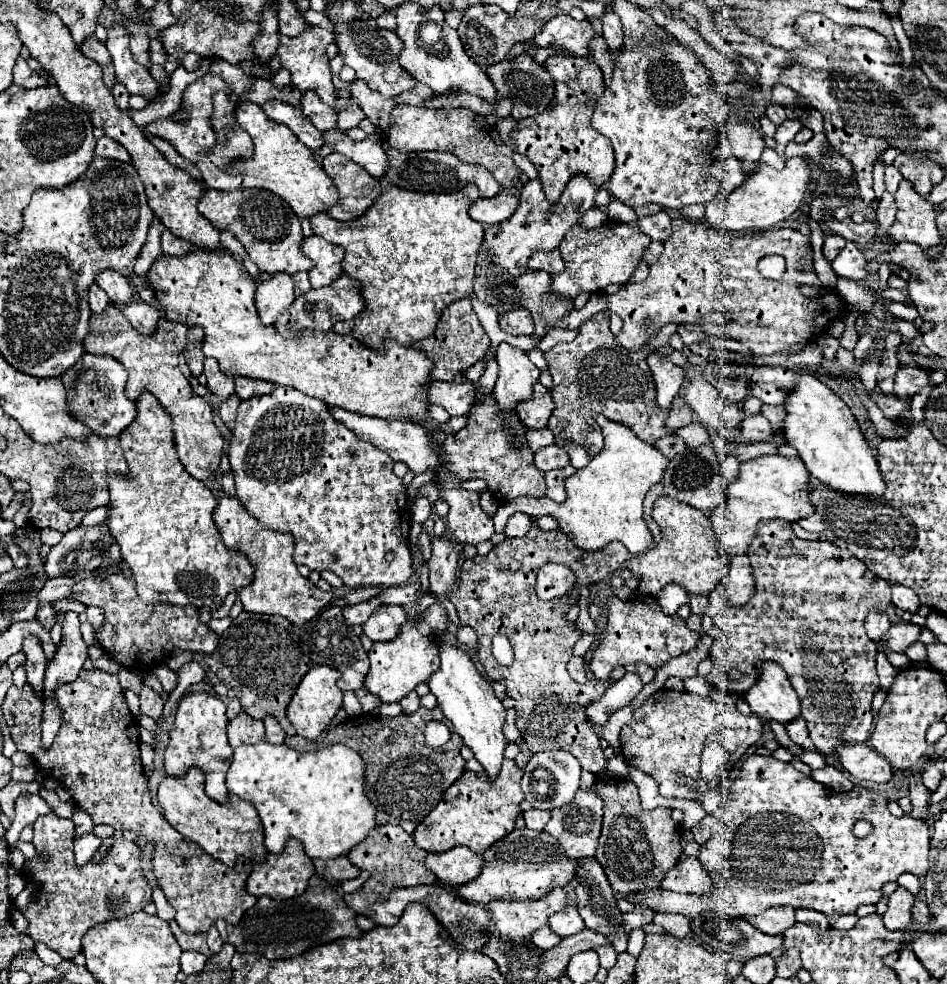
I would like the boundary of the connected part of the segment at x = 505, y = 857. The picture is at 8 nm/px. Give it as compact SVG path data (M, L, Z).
M512 830L502 840L484 850L484 862L492 862L482 866L478 878L460 884L454 892L474 904L486 904L490 900L526 900L526 898L542 898L548 890L556 886L566 886L576 874L576 860L564 856L562 846L550 838L546 832L536 830Z

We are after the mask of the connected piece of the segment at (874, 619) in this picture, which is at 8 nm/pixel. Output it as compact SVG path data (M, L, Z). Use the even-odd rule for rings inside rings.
M872 610L872 612L866 616L866 632L868 632L868 636L872 638L872 642L876 644L876 648L882 650L882 652L888 652L886 646L882 644L882 636L886 636L888 626L890 626L890 624L888 624L888 616L882 614L882 612Z

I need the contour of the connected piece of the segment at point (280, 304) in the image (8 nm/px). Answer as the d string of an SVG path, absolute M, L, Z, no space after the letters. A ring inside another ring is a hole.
M278 272L256 288L256 310L264 324L272 324L280 312L294 302L294 282L288 274Z

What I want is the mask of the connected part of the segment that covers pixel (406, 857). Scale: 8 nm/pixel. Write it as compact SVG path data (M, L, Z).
M386 824L386 826L376 826L374 830L370 830L370 834L358 844L354 846L354 850L350 850L350 862L354 866L358 866L360 870L370 872L370 878L364 882L362 888L358 888L352 894L344 894L344 902L346 906L350 906L350 910L354 910L356 914L366 914L366 910L378 900L378 898L386 898L386 894L392 888L402 888L402 886L418 886L418 884L434 884L438 878L424 866L424 858L426 852L422 848L416 846L414 838L410 834L406 834L400 826L394 824Z

